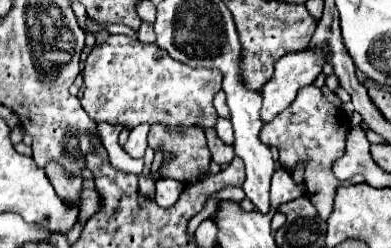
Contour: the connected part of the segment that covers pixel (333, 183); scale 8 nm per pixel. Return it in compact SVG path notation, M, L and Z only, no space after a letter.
M313 84L307 88L301 88L295 102L289 108L285 108L273 122L269 122L261 128L261 136L263 138L269 136L267 146L275 146L279 150L283 168L295 168L295 164L299 160L307 162L305 178L307 178L309 200L319 210L319 216L323 220L327 220L329 214L333 212L333 200L335 200L339 186L365 182L363 176L353 176L353 180L339 182L331 172L331 164L345 154L347 130L349 130L349 120L347 120L345 112L341 108L333 106L325 98L325 94Z

